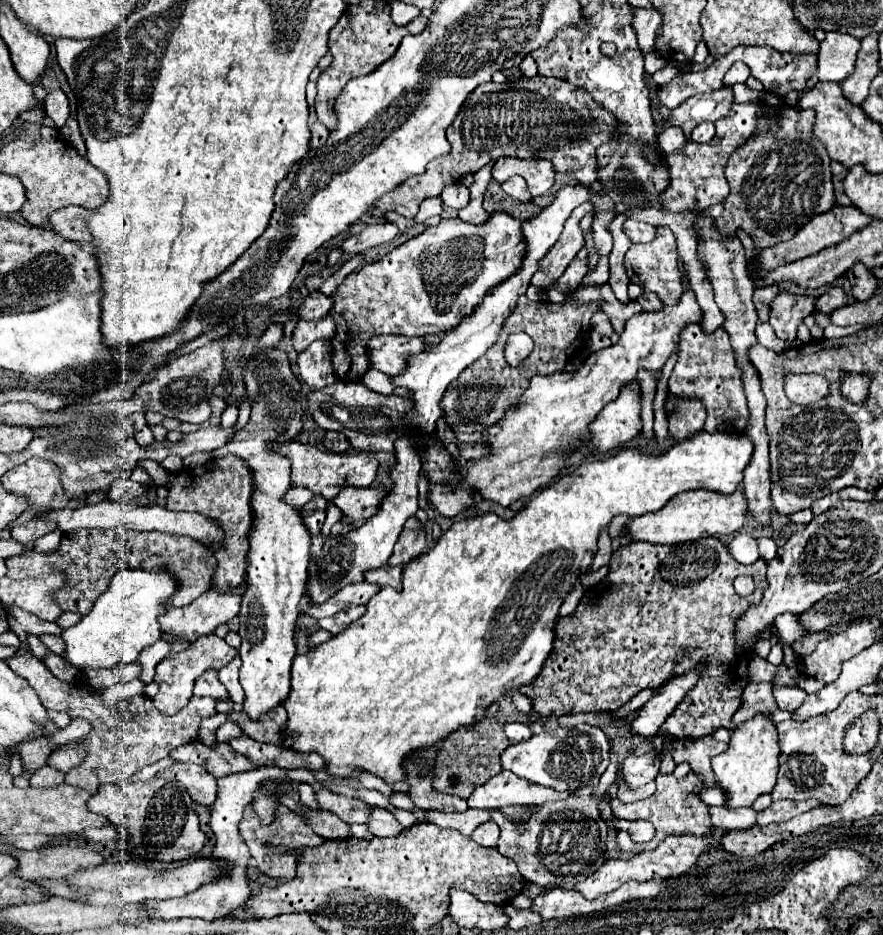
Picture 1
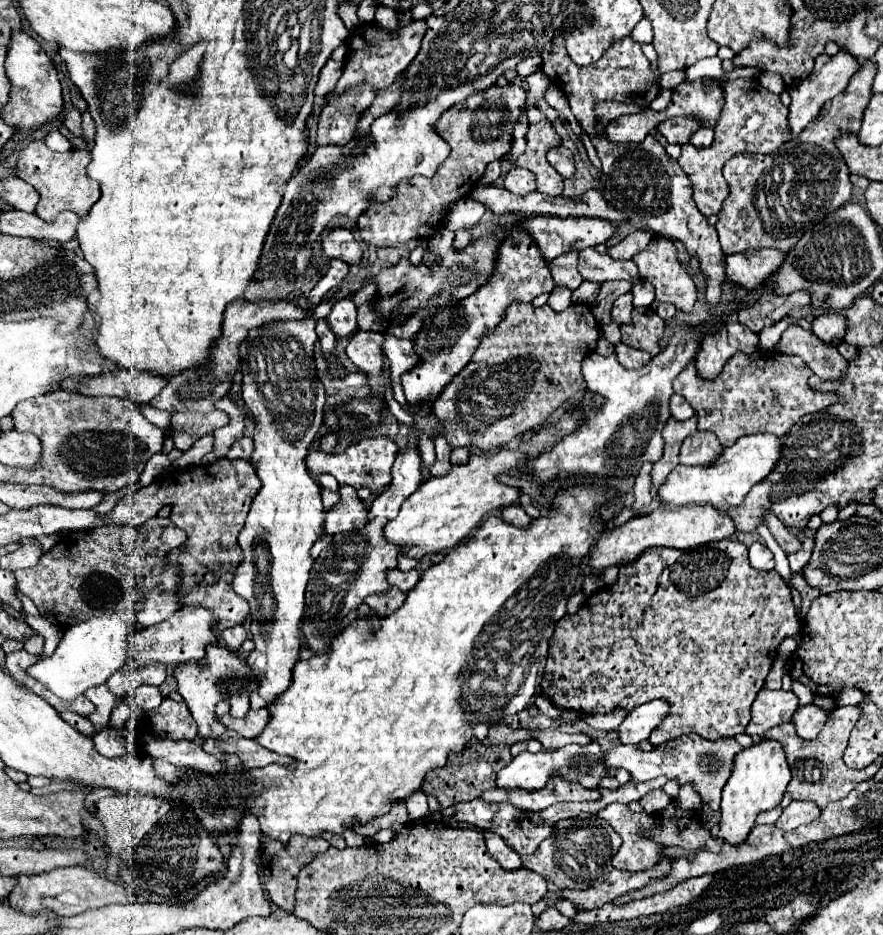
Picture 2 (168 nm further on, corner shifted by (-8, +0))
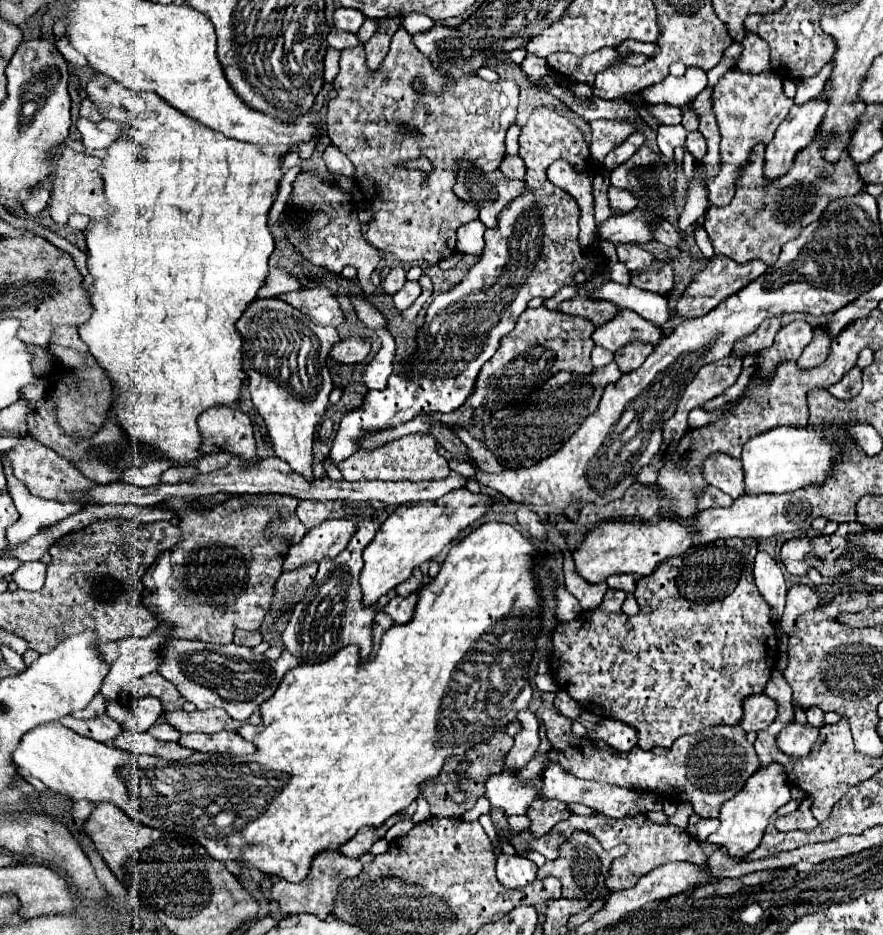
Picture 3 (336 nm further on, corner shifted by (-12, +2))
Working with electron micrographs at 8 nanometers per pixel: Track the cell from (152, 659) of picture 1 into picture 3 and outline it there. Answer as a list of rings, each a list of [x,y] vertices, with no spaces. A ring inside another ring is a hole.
[[[144,697],[140,703],[138,703],[138,707],[136,707],[136,713],[138,713],[138,729],[140,731],[146,731],[150,725],[152,725],[152,721],[156,721],[158,717],[160,717],[160,713],[162,713],[162,703],[154,697]]]

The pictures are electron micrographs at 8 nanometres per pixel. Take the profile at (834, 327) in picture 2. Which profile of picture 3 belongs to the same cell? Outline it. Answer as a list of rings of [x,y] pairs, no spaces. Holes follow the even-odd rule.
[[[816,331],[812,343],[804,349],[802,357],[800,357],[800,369],[812,369],[812,367],[818,367],[826,361],[828,357],[828,351],[830,351],[830,337],[824,333],[824,331]]]

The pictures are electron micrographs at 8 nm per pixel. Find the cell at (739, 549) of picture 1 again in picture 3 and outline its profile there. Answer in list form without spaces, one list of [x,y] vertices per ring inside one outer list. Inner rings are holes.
[[[758,551],[758,555],[756,555],[754,581],[756,581],[760,595],[764,597],[764,601],[772,609],[772,621],[776,621],[776,631],[780,637],[780,653],[784,655],[786,647],[788,647],[788,635],[780,629],[780,619],[784,613],[788,589],[786,589],[786,581],[784,581],[784,573],[782,573],[780,563],[772,555],[768,555],[766,551]]]

